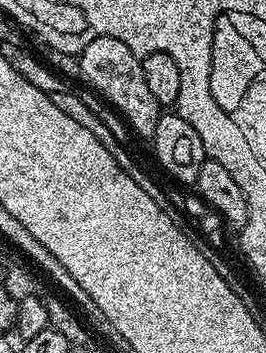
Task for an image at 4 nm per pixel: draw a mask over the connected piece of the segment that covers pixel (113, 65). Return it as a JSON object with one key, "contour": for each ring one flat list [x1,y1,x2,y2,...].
{"contour":[[93,37,93,41,89,41,89,45,85,45,85,49,79,52,77,62,88,85,100,91,123,114,124,121,137,134,144,137,154,135,161,108,145,81,140,56,133,54,125,41,117,41,117,37]]}

